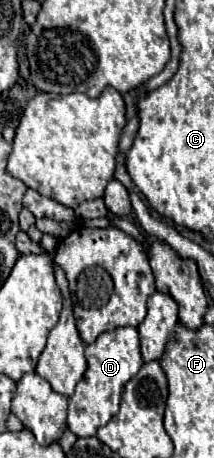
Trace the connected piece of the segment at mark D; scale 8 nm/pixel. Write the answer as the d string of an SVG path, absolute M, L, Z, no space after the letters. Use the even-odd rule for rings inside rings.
M125 326L113 332L103 332L93 344L85 348L85 358L87 358L87 370L83 378L77 382L75 394L69 398L69 416L67 416L69 430L79 438L95 436L95 432L119 412L119 402L125 384L143 366L137 328Z

